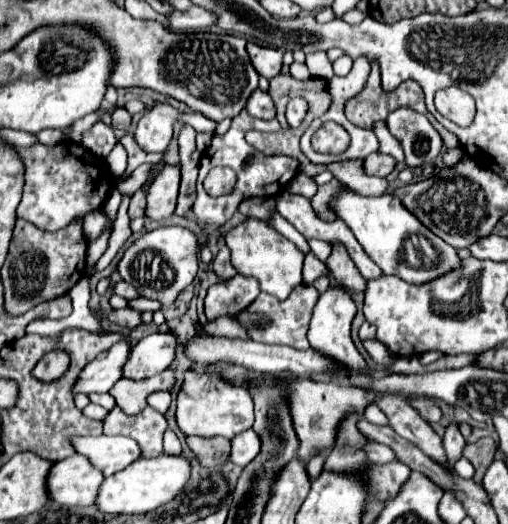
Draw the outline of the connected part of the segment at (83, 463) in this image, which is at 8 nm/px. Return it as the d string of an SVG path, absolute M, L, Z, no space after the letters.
M73 454L61 462L55 462L55 466L51 468L51 472L47 476L49 494L51 494L53 502L57 502L61 506L91 506L91 504L95 504L101 482L103 482L101 470L95 470L95 466L89 462L89 458L85 458L81 454Z

